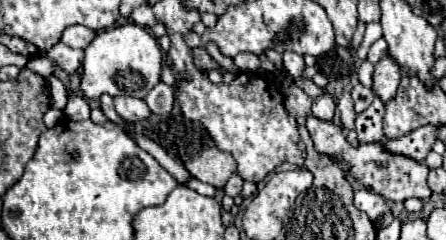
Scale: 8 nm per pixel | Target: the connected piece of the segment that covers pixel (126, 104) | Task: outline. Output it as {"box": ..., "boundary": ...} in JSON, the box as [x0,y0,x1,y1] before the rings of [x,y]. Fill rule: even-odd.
{"box":[114,97,150,123],"boundary":[[[114,97],[114,105],[116,105],[116,113],[128,123],[138,123],[150,117],[150,107],[146,105],[144,99]]]}

